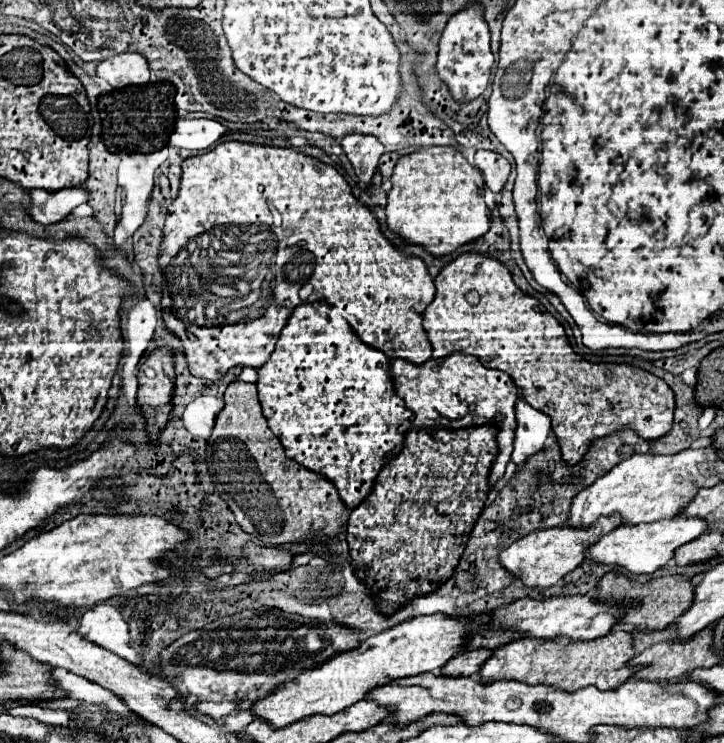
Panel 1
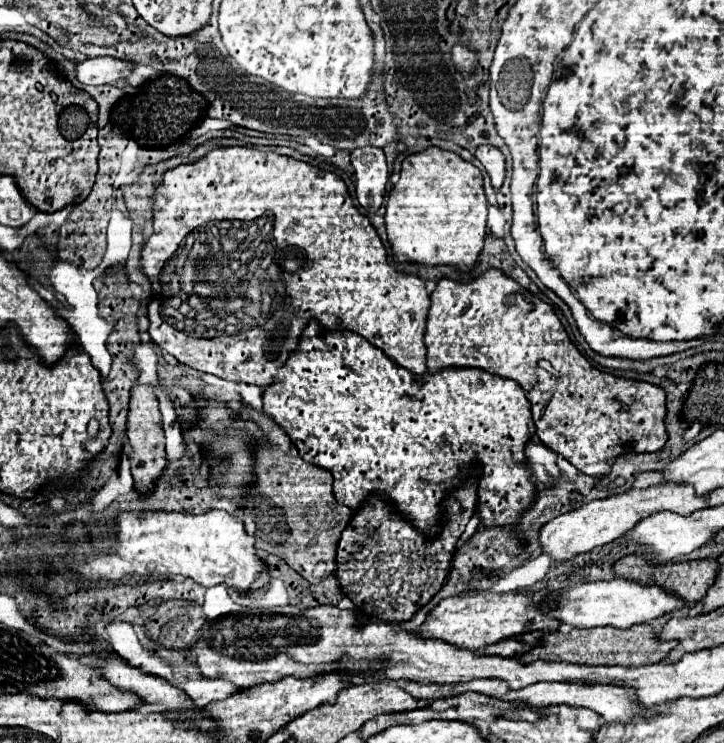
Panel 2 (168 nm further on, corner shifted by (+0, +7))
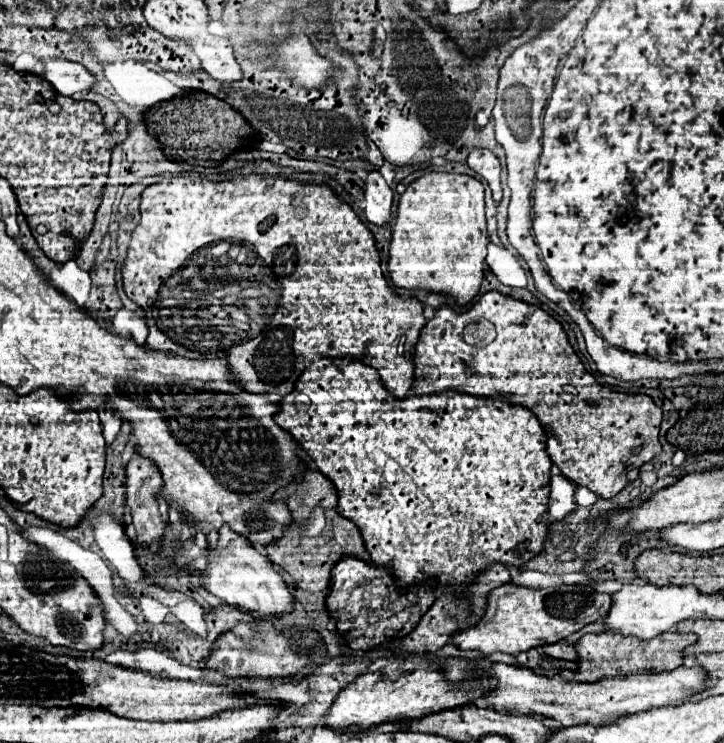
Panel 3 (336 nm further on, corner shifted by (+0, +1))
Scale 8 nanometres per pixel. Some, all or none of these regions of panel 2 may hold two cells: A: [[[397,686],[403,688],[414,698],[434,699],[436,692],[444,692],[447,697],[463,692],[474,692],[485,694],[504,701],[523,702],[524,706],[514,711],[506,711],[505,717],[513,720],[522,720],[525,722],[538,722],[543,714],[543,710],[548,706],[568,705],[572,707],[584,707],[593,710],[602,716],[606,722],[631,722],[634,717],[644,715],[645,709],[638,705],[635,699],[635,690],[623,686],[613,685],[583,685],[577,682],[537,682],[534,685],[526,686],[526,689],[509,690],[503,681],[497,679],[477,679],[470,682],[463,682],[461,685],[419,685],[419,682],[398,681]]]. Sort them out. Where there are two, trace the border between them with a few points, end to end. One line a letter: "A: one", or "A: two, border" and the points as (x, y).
A: one

